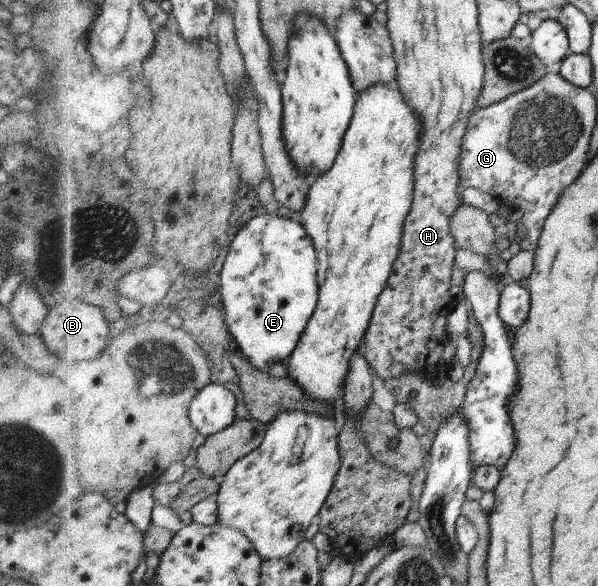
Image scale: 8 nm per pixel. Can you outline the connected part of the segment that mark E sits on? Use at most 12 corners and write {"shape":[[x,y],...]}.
{"shape":[[297,215],[252,218],[219,295],[259,371],[287,363],[318,302]]}

